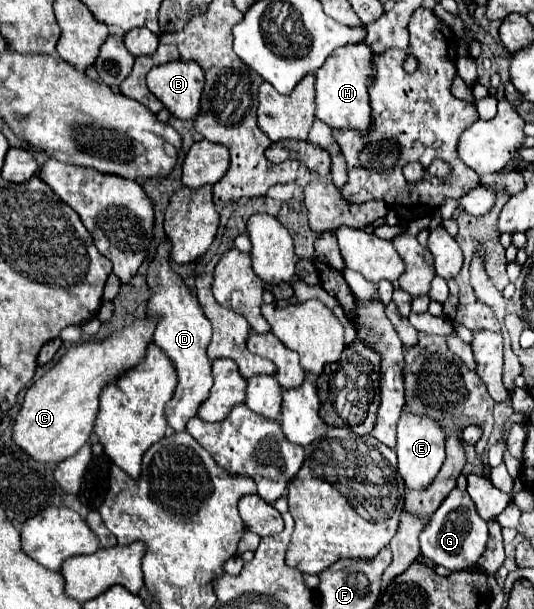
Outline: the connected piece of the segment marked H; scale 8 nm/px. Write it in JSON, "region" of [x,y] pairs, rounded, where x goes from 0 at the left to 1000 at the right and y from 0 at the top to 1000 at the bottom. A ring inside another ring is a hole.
{"region":[[[685,71],[644,74],[614,90],[603,113],[592,117],[592,192],[618,212],[663,212],[693,218],[693,163],[689,146],[700,136],[700,110],[693,110],[700,87]]]}

